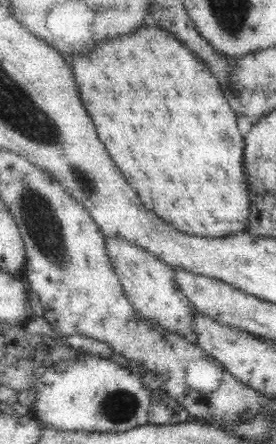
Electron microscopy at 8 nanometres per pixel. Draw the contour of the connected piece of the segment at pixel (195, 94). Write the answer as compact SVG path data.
M150 26L139 27L123 37L109 39L109 43L99 43L93 51L85 55L73 55L73 69L76 86L83 100L83 105L93 117L97 133L105 144L107 151L121 173L125 176L129 186L138 193L144 207L153 211L163 222L173 226L175 230L196 235L197 237L227 237L231 233L245 232L250 227L249 219L252 215L252 205L255 194L248 189L245 166L243 166L243 153L245 153L245 140L239 125L237 113L231 108L229 100L225 97L223 85L213 75L208 66L198 58L198 55L183 42L180 42L171 32L162 28Z

